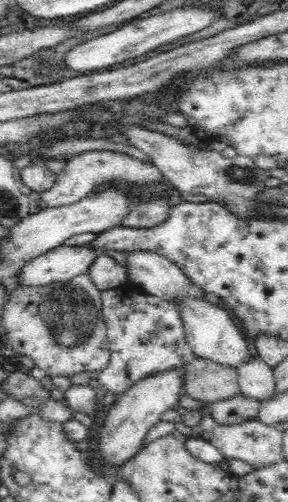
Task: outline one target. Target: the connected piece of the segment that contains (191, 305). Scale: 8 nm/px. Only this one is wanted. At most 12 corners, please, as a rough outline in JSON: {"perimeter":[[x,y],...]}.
{"perimeter":[[216,303],[178,304],[196,357],[235,369],[248,344]]}

